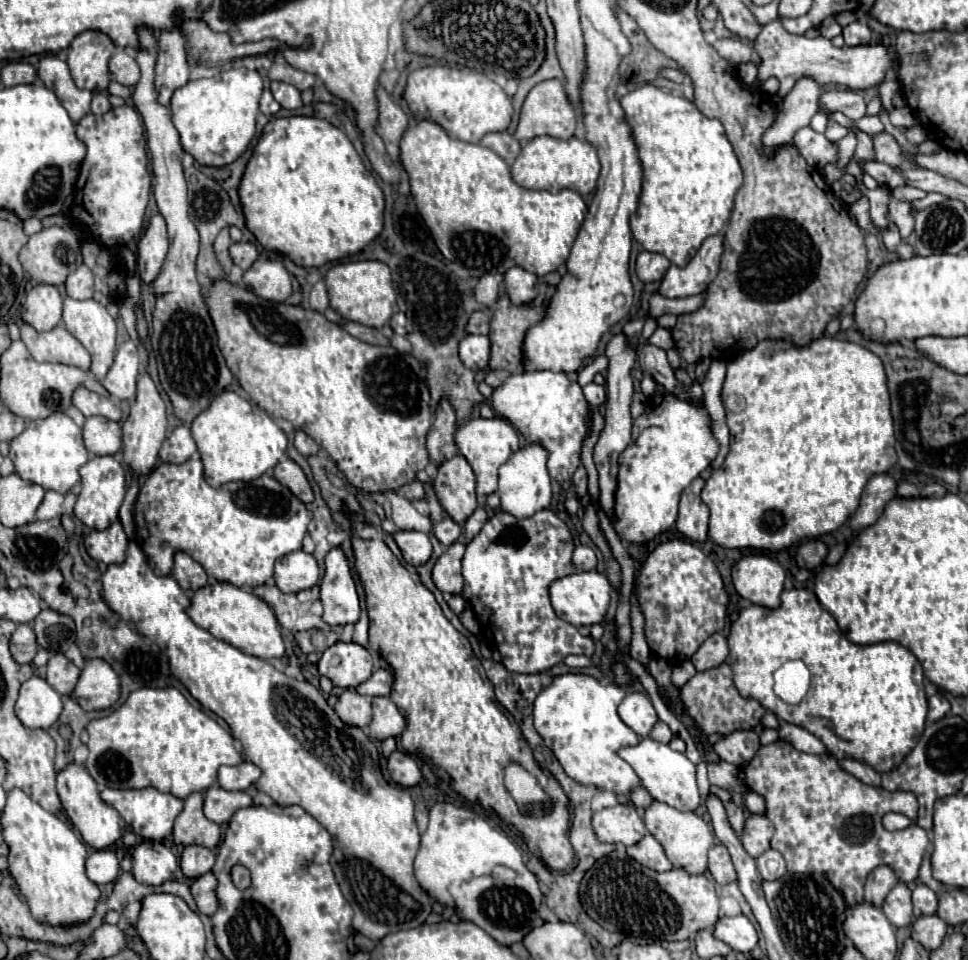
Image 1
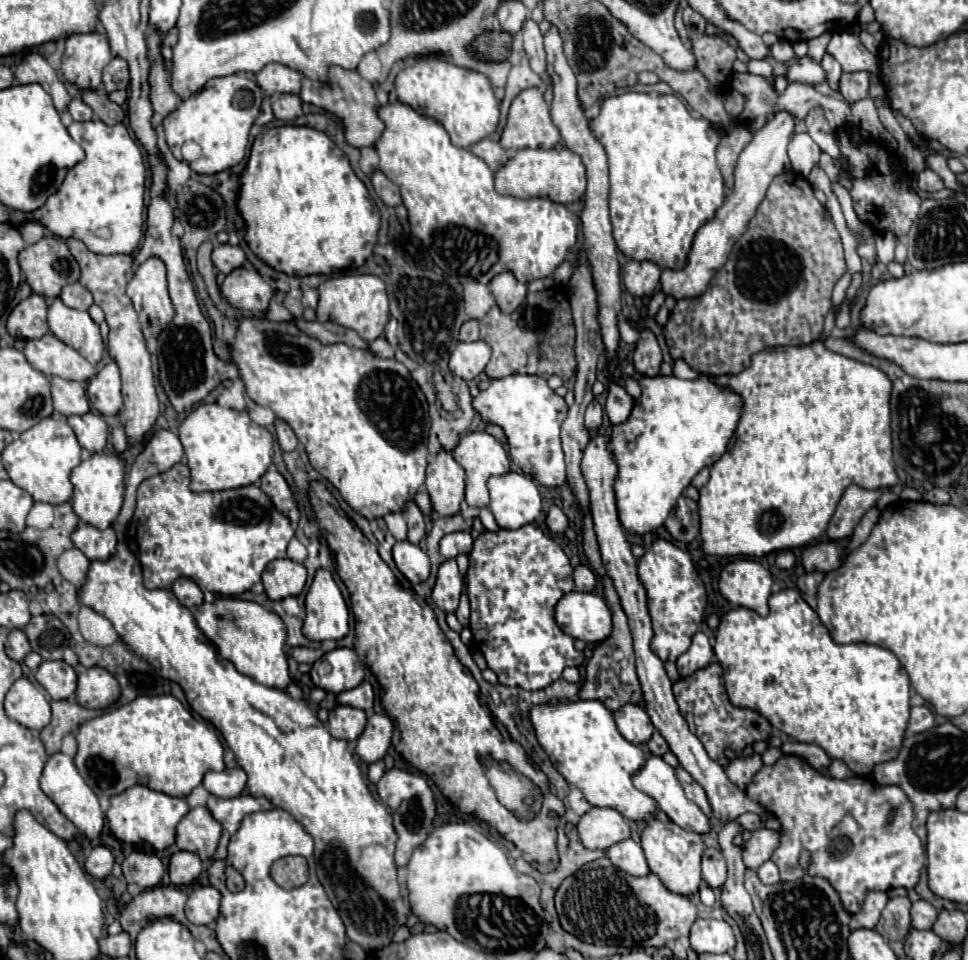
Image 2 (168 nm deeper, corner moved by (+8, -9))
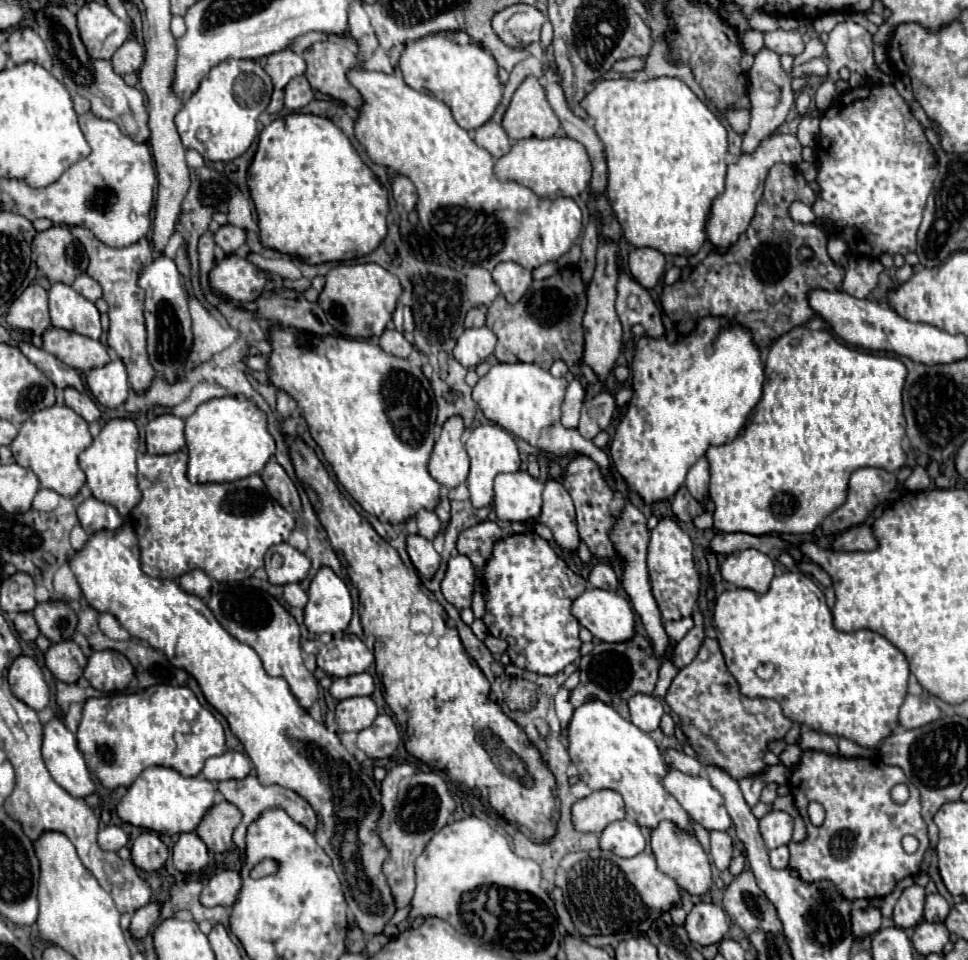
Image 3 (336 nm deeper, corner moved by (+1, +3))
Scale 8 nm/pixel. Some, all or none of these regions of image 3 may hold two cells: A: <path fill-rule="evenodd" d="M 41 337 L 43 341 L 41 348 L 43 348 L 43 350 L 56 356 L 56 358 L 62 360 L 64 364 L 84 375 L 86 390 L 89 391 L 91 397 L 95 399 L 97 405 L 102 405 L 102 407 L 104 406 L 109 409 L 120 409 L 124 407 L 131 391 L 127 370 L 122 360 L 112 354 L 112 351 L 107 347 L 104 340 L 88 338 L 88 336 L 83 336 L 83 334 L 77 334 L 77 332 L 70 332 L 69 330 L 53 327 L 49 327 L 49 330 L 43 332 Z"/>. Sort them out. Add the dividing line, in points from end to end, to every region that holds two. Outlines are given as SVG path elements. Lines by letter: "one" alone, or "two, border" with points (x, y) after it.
A: two, border (114, 356), (103, 365), (94, 367), (83, 374)

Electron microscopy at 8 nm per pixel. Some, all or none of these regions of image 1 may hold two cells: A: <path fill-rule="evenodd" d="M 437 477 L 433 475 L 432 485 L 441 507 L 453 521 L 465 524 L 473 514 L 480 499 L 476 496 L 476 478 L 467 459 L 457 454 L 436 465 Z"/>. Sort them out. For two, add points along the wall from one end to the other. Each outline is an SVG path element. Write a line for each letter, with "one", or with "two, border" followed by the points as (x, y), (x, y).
A: one

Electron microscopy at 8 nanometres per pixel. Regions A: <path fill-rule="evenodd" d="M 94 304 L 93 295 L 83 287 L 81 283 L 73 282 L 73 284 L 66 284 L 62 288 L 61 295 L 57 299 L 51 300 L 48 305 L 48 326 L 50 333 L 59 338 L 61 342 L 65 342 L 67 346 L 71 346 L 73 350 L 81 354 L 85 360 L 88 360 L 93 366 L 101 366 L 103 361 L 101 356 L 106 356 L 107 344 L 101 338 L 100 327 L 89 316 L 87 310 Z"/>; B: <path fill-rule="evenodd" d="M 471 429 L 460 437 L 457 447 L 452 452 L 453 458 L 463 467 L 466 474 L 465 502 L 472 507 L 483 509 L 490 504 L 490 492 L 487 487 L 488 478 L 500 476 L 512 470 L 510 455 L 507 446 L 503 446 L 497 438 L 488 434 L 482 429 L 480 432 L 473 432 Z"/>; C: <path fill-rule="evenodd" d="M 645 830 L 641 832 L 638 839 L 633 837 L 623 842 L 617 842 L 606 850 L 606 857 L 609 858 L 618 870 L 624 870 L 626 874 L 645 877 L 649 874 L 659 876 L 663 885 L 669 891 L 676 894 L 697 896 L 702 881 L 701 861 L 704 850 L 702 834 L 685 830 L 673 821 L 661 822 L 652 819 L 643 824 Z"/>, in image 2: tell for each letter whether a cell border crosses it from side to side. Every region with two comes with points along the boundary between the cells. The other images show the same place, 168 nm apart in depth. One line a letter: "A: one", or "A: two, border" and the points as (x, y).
A: two, border (59, 297), (66, 305), (86, 311)
B: one
C: two, border (638, 838), (646, 863), (652, 873)

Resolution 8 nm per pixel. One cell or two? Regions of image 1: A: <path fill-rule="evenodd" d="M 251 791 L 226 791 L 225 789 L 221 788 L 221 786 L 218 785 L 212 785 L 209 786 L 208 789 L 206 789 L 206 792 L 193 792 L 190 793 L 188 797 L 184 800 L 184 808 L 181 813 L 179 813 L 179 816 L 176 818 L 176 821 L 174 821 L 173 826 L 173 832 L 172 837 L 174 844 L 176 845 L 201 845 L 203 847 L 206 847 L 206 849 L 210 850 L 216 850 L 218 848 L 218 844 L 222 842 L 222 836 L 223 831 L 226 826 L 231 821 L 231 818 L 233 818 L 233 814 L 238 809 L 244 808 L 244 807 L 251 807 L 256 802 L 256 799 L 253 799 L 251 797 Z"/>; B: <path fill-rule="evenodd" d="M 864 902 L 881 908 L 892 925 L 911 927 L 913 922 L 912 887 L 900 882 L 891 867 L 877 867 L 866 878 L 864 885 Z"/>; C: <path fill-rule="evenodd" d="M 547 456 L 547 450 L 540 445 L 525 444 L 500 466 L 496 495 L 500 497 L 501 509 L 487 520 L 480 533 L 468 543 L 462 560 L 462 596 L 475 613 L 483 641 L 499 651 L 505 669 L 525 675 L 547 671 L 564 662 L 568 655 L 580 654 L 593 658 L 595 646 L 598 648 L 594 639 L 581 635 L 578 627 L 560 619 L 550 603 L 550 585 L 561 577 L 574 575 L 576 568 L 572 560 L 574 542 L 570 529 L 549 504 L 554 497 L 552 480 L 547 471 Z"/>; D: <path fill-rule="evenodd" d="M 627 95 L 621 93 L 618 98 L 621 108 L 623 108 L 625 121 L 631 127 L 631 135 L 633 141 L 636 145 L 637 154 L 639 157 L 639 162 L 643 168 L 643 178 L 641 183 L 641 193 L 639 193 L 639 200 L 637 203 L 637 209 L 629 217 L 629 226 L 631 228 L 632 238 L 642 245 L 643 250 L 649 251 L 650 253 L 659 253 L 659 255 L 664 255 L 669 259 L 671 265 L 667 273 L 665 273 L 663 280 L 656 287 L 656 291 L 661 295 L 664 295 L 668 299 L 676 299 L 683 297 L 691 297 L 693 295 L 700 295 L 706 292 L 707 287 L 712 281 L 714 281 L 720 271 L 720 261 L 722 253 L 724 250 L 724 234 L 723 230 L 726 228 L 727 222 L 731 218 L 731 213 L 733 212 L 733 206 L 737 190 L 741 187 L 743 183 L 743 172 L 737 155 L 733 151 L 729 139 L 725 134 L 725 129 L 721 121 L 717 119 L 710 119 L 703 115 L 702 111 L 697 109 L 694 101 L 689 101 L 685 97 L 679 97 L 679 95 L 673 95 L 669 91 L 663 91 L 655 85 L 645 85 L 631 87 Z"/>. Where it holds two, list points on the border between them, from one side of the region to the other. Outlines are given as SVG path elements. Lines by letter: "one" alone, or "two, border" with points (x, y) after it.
A: two, border (204, 792), (203, 812), (223, 828)
B: two, border (900, 882), (886, 895), (880, 907)
C: two, border (550, 508), (537, 510), (524, 518), (518, 518), (510, 512), (500, 510)
D: two, border (722, 233), (710, 235), (684, 266), (671, 264)

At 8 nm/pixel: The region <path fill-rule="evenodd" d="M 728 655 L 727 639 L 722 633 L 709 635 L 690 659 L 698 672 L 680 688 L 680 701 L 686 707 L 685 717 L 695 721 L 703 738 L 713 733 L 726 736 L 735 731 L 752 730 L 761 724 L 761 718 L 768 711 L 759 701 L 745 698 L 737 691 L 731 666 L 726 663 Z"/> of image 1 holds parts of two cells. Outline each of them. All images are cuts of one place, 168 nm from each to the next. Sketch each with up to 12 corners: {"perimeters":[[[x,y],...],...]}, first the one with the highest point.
{"perimeters":[[[721,632],[709,635],[690,661],[698,672],[727,661],[729,647]],[[731,666],[695,673],[680,688],[703,738],[752,730],[768,711],[740,695]]]}

